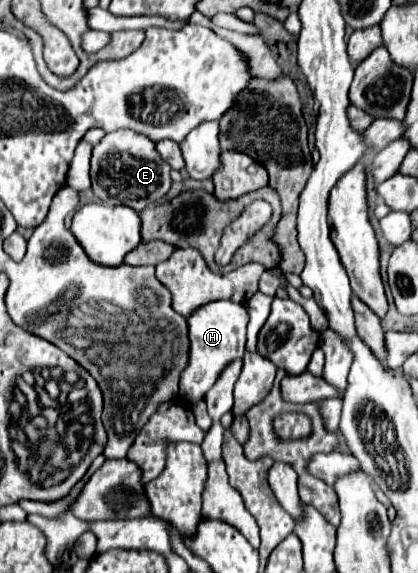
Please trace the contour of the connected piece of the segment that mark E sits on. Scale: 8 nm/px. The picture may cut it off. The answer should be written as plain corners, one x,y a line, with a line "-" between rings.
113,131
107,133
99,145
93,147
91,157
91,181
93,193
105,205
129,205
135,211
143,211
147,205
165,197
171,189
171,167
157,155
155,143
141,133

